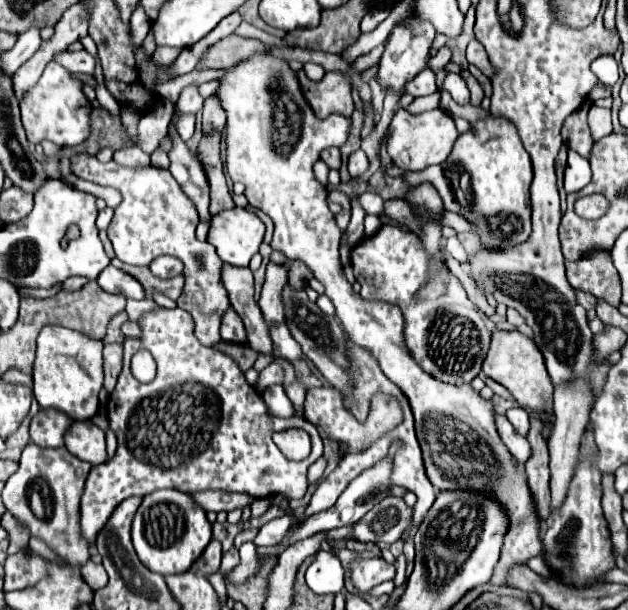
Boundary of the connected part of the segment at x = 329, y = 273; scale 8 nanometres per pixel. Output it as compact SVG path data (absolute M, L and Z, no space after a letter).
M265 52L255 54L255 58L239 62L231 70L227 70L215 94L227 114L227 170L229 170L231 180L245 184L245 196L249 204L253 208L263 210L273 220L275 234L273 234L271 248L285 254L289 260L301 260L315 274L315 278L325 286L325 294L335 304L337 318L341 320L341 326L347 332L347 336L353 338L353 342L357 342L359 346L369 348L373 356L379 360L379 366L385 372L385 376L391 378L391 382L395 382L403 390L403 394L409 398L409 404L415 416L417 440L423 450L425 474L429 482L439 492L441 490L471 490L471 492L491 494L491 498L497 498L497 502L507 510L509 528L503 538L501 558L491 578L493 586L507 586L509 570L517 564L525 566L529 558L543 554L541 552L543 544L541 544L541 520L537 516L537 510L533 508L535 502L527 486L525 472L519 468L519 462L507 450L507 446L503 444L497 432L493 402L485 400L477 390L471 388L471 384L461 384L461 386L443 384L443 382L437 382L433 376L425 374L411 360L411 354L403 342L401 310L385 302L365 302L361 296L353 292L351 284L347 282L343 274L343 266L339 258L341 230L335 222L335 214L327 206L327 188L321 182L317 182L317 178L313 176L313 164L319 160L319 154L323 148L341 146L347 140L351 120L339 118L339 114L331 114L325 120L317 120L299 90L295 72L287 66L285 60L273 58Z

